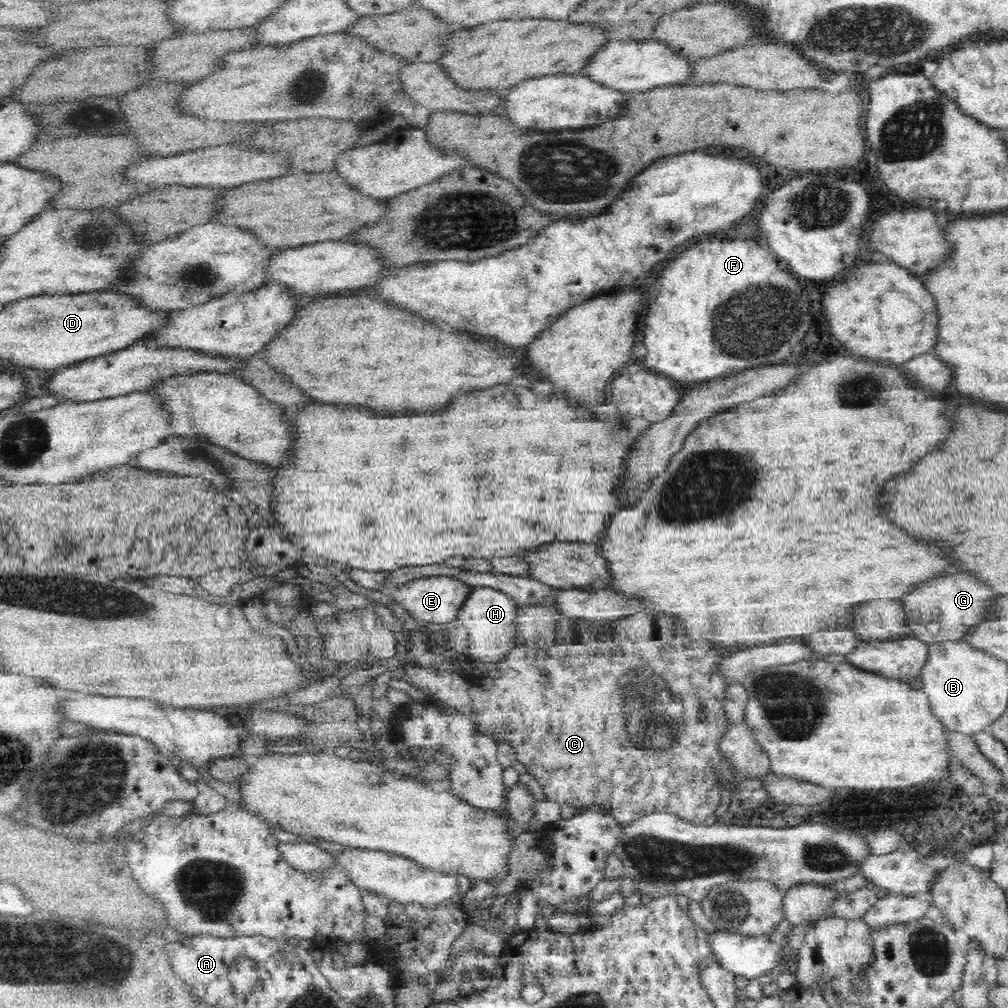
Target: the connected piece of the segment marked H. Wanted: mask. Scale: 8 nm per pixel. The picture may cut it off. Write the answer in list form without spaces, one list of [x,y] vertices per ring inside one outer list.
[[[479,586],[472,588],[472,594],[464,602],[462,608],[457,613],[457,617],[446,624],[444,632],[482,632],[482,634],[444,634],[446,646],[460,652],[468,654],[470,659],[482,665],[487,662],[500,662],[506,660],[519,646],[518,638],[518,610],[520,604],[516,603],[510,595],[496,589],[496,587]]]

